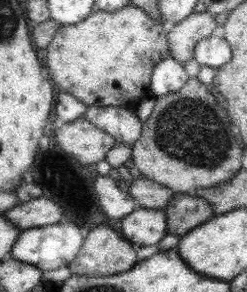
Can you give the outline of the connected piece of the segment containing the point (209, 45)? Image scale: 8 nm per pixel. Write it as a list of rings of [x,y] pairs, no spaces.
[[[216,26],[207,38],[195,43],[193,58],[201,66],[209,66],[212,69],[219,68],[225,62],[229,62],[231,52],[229,52],[227,44],[228,41],[224,39],[222,27]]]

